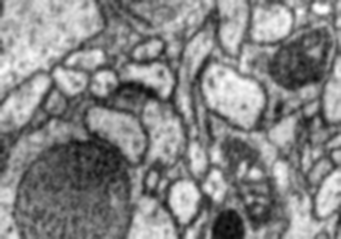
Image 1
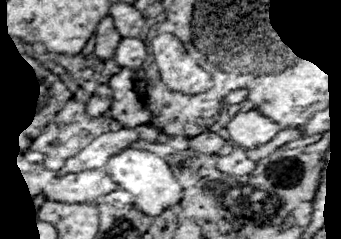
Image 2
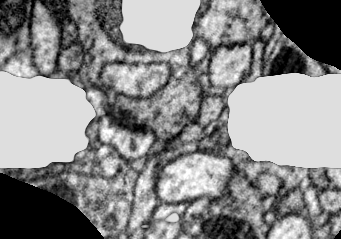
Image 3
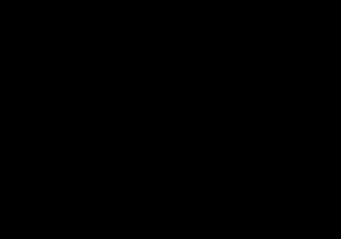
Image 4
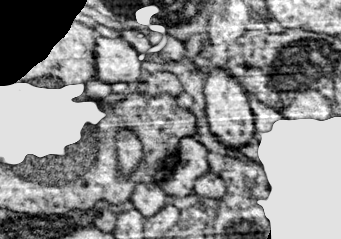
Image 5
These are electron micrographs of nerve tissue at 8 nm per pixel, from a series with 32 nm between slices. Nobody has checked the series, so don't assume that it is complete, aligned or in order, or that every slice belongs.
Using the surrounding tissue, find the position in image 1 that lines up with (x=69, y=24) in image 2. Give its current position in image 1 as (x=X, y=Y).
(x=70, y=22)

